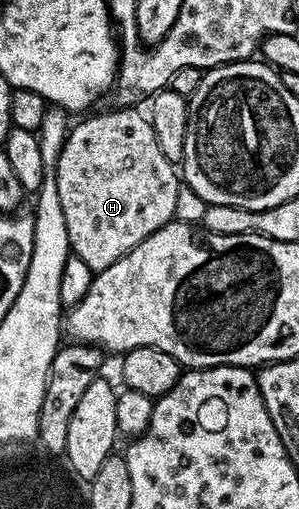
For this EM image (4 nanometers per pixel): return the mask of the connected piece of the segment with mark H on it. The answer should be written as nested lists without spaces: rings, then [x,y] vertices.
[[[118,108],[107,114],[94,114],[83,122],[69,127],[64,148],[58,157],[58,165],[52,174],[53,185],[59,192],[67,222],[68,240],[72,254],[79,257],[93,272],[116,264],[136,244],[140,244],[152,232],[175,221],[176,196],[180,174],[175,163],[160,152],[156,132],[149,117],[138,108]]]

